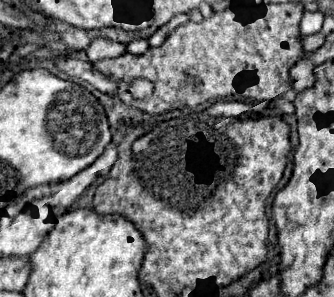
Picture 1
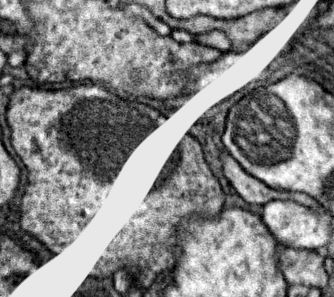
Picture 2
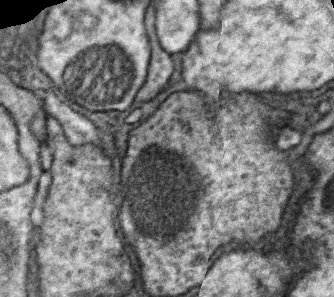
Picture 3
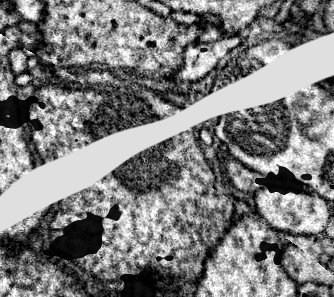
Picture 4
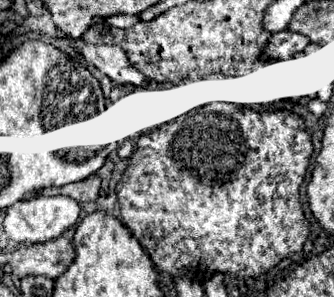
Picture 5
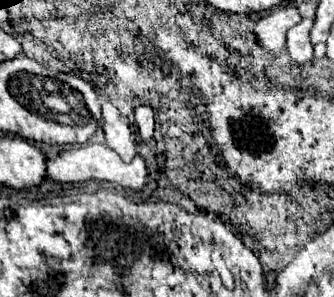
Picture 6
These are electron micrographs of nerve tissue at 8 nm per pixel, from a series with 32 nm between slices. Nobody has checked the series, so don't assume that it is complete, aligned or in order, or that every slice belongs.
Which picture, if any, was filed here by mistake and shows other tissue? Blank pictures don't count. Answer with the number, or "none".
6

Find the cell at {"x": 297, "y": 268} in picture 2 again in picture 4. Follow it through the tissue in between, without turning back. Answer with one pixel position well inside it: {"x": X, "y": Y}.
{"x": 303, "y": 265}

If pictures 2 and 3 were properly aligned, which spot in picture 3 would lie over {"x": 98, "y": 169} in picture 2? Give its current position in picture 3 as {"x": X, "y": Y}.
{"x": 200, "y": 192}

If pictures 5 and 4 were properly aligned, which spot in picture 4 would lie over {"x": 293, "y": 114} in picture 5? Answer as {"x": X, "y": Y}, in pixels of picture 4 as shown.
{"x": 48, "y": 87}

